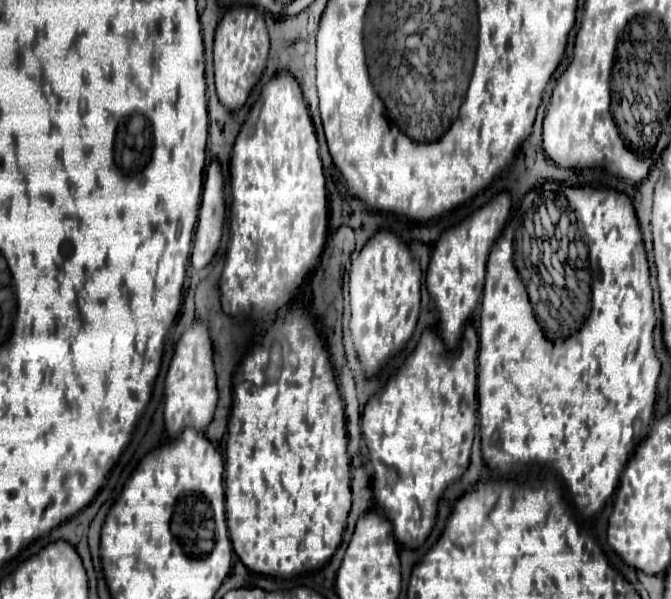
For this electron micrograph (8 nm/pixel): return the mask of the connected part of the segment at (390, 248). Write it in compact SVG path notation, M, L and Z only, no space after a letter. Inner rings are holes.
M379 229L361 249L349 273L351 333L367 375L375 375L411 339L419 317L421 267L401 237Z

